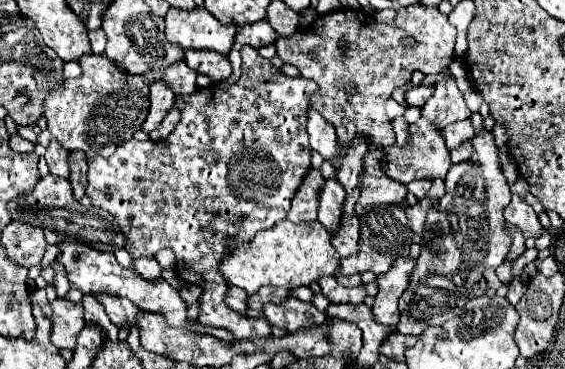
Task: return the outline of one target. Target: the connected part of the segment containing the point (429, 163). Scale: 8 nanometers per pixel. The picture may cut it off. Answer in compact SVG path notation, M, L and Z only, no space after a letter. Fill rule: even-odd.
M419 118L415 124L409 126L409 130L411 130L411 142L409 142L407 150L399 148L397 144L383 148L387 154L387 166L385 166L387 176L391 176L399 182L405 182L405 184L409 184L413 180L435 180L435 178L445 180L445 176L451 168L451 158L449 158L449 150L445 146L441 130L427 118Z

